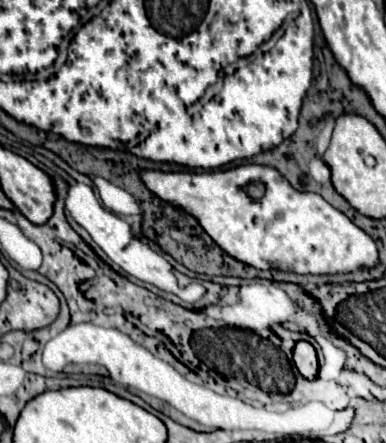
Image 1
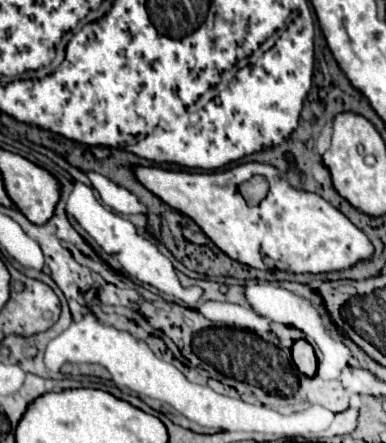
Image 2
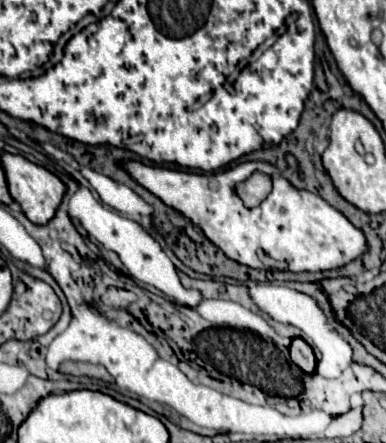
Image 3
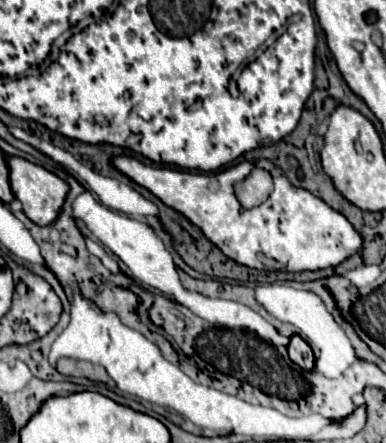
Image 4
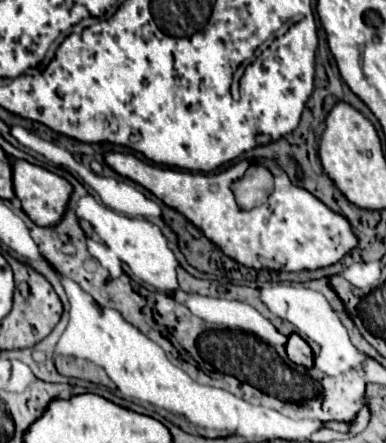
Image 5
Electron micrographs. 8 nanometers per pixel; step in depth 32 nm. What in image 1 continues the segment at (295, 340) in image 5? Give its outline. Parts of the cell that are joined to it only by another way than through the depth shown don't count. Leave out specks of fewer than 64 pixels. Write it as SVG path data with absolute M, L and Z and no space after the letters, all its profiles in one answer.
M298 342L294 348L294 364L304 378L314 380L318 374L318 358L314 346L308 342Z

